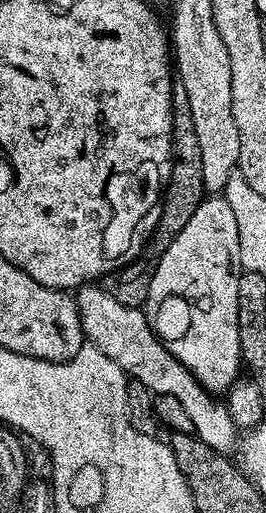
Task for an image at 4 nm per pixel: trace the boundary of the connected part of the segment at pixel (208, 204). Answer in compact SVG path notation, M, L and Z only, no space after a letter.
M224 195L206 196L171 247L160 250L151 279L151 291L147 291L143 306L145 318L167 351L171 351L171 355L175 355L175 359L179 359L179 363L195 375L197 382L214 395L227 394L243 373L239 347L240 264L239 227L235 223L231 203L227 203Z

